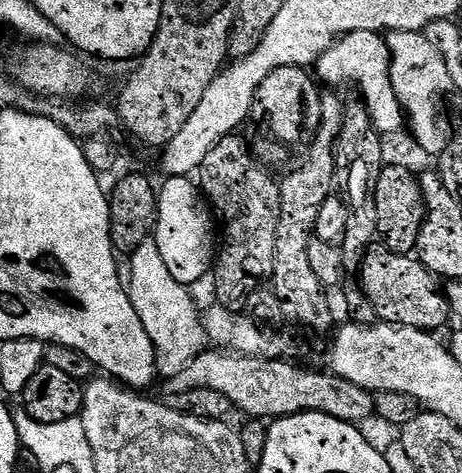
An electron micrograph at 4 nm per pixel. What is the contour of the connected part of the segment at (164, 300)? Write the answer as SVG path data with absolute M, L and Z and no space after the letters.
M148 239L132 250L133 258L127 269L127 288L129 298L147 327L147 335L153 337L153 346L157 352L157 367L162 378L174 377L191 359L195 359L206 348L207 338L202 314L197 313L197 305L188 288L178 283L175 275L167 271L163 255L159 255L156 240Z

